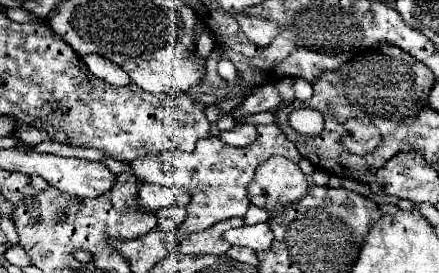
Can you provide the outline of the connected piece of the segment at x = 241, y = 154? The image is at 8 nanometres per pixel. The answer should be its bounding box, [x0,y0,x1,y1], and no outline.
[130,125,300,233]

